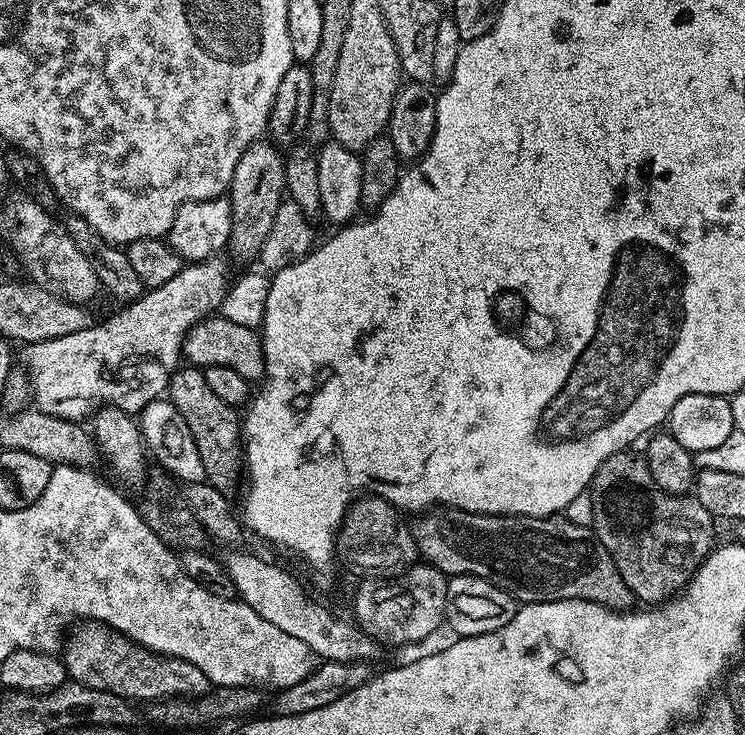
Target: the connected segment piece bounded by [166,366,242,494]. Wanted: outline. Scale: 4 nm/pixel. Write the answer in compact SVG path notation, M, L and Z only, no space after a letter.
M181 366L176 369L168 382L166 398L182 414L186 426L190 426L190 434L194 438L194 446L198 446L198 458L202 462L202 473L207 482L213 484L218 491L232 494L236 483L242 480L242 416L235 407L218 398L214 391L210 390L203 371L195 366Z

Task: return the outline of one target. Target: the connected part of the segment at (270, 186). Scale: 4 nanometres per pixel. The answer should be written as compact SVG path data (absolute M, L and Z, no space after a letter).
M261 138L248 147L246 154L238 158L238 166L234 166L232 187L226 193L227 200L232 204L232 229L228 248L244 260L251 256L253 259L260 253L262 242L266 242L266 234L270 234L270 226L274 226L274 214L278 214L278 206L286 199L284 156L279 150L271 139Z

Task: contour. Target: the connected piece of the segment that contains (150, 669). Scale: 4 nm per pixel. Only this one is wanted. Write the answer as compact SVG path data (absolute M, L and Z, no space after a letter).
M85 621L73 633L67 635L62 648L62 661L67 677L75 683L91 686L96 690L118 694L130 701L172 700L176 696L202 696L209 691L206 674L194 666L173 656L157 656L155 652L133 643L96 621Z

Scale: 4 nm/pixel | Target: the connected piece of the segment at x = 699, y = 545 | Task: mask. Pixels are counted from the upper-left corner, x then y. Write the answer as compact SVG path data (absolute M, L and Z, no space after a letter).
M625 450L623 452L616 452L610 458L606 458L606 462L602 462L602 466L598 466L598 470L594 474L592 483L590 485L590 495L592 498L592 505L594 506L594 518L592 519L592 528L595 531L597 538L602 542L602 546L606 546L606 550L614 558L614 566L618 566L618 574L622 574L622 578L626 582L626 586L632 592L633 597L637 601L645 600L645 605L654 606L659 602L672 599L688 584L692 579L693 574L698 570L701 562L708 557L709 552L714 547L712 539L716 536L716 528L714 525L714 518L710 514L710 510L706 510L706 506L702 506L702 502L696 500L695 495L685 494L682 496L675 496L669 492L662 491L661 488L656 487L654 482L654 474L650 474L648 469L647 459L635 456L635 451Z

